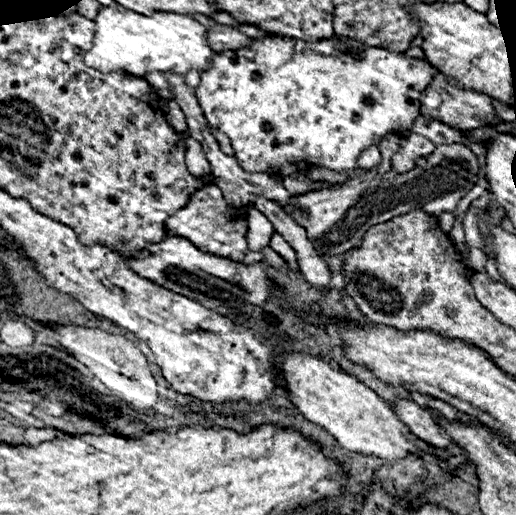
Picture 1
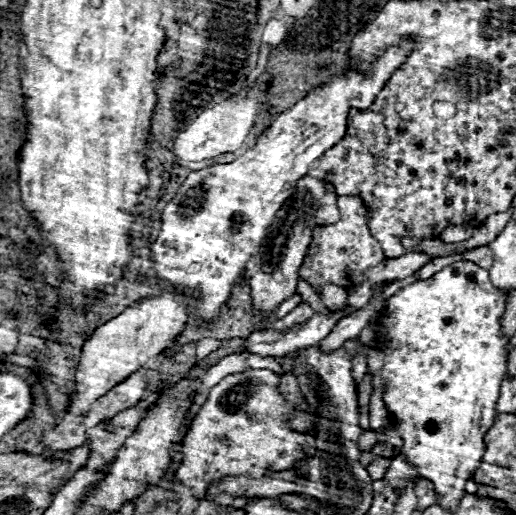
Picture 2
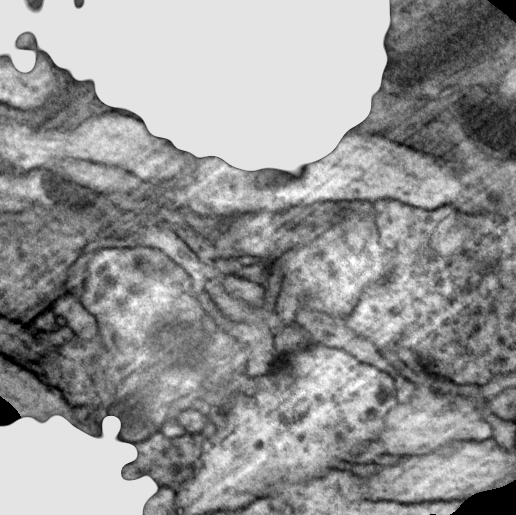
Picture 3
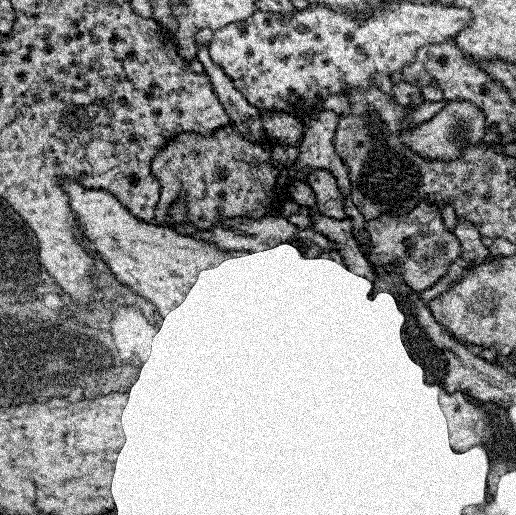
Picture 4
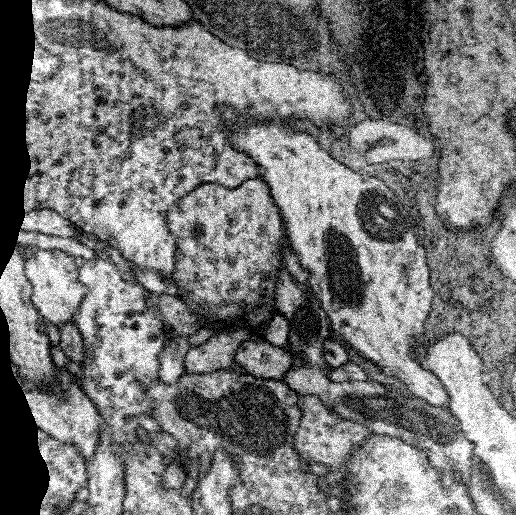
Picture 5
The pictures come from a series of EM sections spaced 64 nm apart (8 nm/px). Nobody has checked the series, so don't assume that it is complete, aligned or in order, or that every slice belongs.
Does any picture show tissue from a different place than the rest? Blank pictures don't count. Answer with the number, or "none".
none

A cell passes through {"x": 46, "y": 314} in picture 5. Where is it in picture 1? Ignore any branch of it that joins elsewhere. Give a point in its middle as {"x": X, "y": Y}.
{"x": 140, "y": 44}

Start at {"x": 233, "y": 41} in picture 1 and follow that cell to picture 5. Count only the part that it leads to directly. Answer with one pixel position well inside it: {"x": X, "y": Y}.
{"x": 71, "y": 340}

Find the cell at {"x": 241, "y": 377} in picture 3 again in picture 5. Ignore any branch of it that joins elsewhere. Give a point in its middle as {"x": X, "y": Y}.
{"x": 172, "y": 361}

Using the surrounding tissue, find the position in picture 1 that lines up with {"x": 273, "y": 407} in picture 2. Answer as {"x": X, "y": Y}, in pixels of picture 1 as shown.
{"x": 383, "y": 262}

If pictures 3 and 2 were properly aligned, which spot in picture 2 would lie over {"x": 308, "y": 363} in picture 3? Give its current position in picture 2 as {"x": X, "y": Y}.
{"x": 401, "y": 321}

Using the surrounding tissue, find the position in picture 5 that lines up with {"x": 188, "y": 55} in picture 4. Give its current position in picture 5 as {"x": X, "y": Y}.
{"x": 97, "y": 242}

